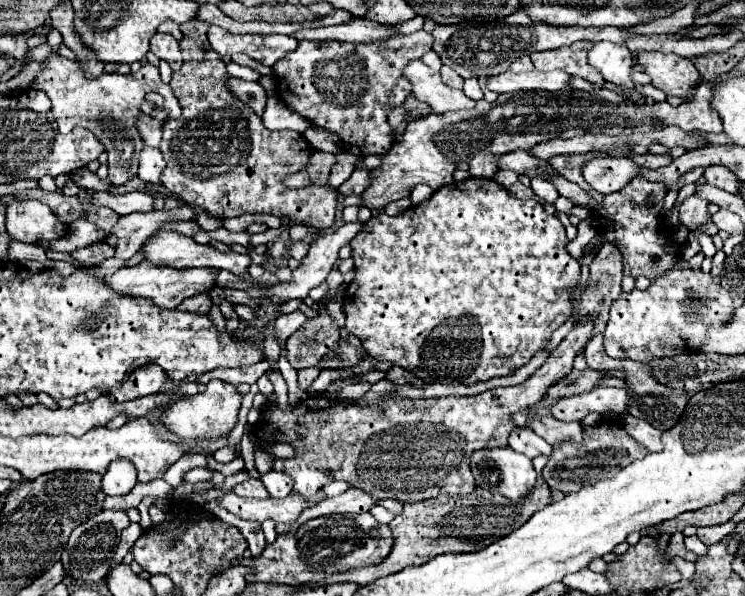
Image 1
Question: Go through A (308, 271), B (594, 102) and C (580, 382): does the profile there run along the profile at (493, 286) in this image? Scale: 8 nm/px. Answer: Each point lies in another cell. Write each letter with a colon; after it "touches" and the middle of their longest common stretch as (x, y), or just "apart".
A: touches (357, 234)
B: touches (481, 177)
C: apart

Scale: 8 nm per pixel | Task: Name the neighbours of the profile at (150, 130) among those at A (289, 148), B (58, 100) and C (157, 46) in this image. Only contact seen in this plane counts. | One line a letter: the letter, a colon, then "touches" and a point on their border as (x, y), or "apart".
A: touches (162, 133)
B: touches (137, 128)
C: apart

